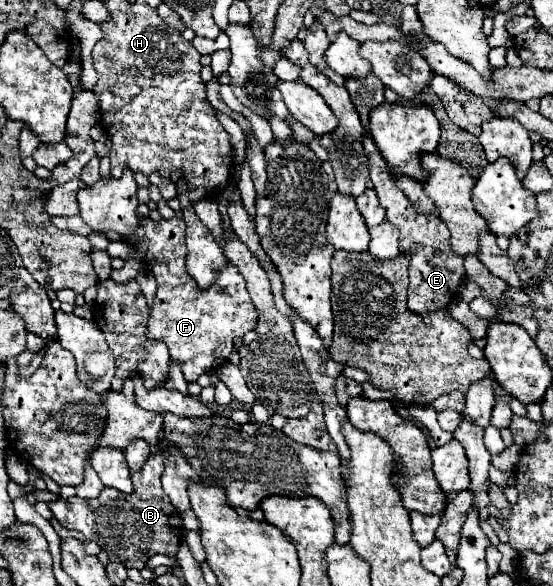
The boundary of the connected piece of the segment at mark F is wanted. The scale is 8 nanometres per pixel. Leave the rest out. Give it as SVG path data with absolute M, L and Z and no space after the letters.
M145 218L145 220L141 220L141 226L137 228L135 236L131 236L131 240L127 240L127 242L135 242L139 238L149 240L146 269L151 270L157 280L157 294L153 298L153 306L151 306L151 314L149 314L147 336L151 340L165 342L169 348L171 360L175 360L181 366L185 380L195 382L203 372L213 372L227 362L227 358L233 350L233 338L243 336L255 328L257 310L247 294L243 276L233 266L227 266L219 274L217 282L211 288L207 288L207 290L197 288L197 284L193 282L193 278L189 276L187 268L185 268L185 244L183 244L183 234L181 234L181 218L169 218L169 220L161 220L161 222L153 222L153 220Z

